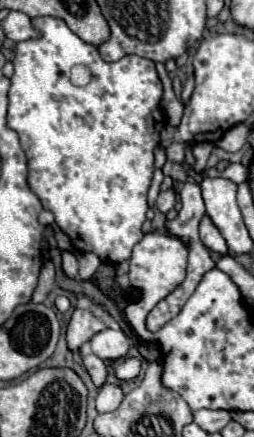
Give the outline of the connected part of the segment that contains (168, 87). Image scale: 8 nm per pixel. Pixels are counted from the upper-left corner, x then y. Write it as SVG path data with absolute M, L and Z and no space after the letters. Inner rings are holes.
M160 62L156 68L158 68L158 74L160 74L164 91L162 96L162 109L164 114L166 114L166 118L168 118L168 124L170 124L170 126L178 126L180 120L182 120L182 114L184 114L184 104L182 104L182 100L176 98L172 80L169 78L164 64ZM168 80L170 80L170 82L168 82Z

